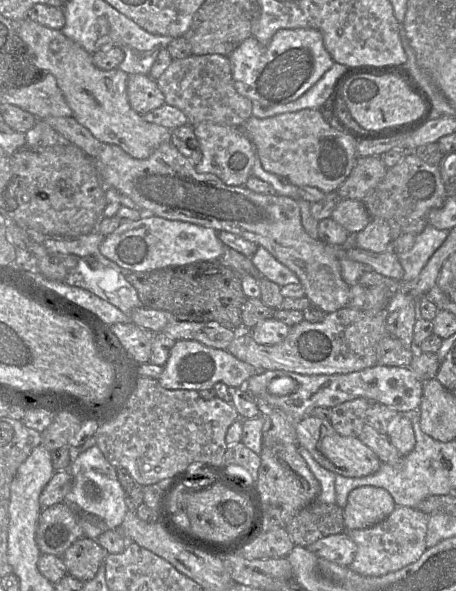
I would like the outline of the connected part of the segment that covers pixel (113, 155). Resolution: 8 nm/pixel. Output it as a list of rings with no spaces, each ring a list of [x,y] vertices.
[[[171,141],[160,144],[146,159],[132,158],[119,146],[105,145],[93,160],[104,185],[132,199],[144,215],[241,236],[265,248],[289,268],[303,286],[304,297],[326,314],[347,306],[351,287],[342,278],[336,249],[306,233],[301,223],[299,198],[258,194],[246,186],[228,186],[212,173],[198,173]]]

